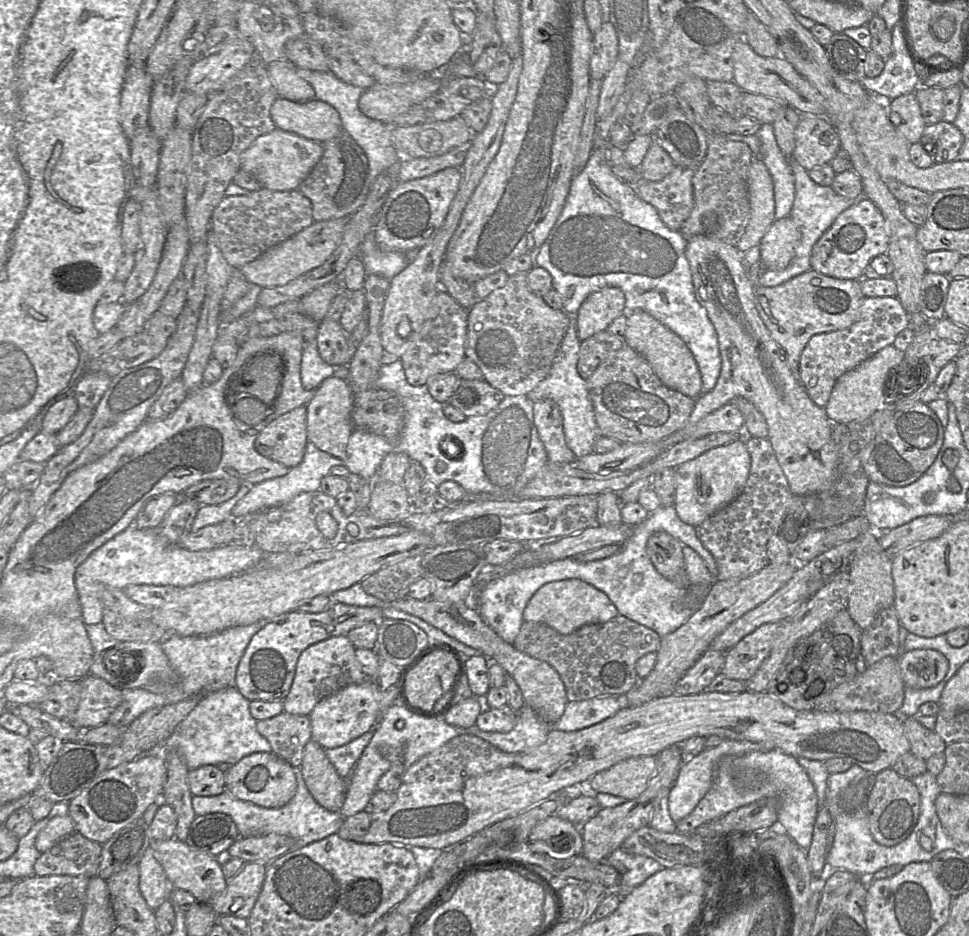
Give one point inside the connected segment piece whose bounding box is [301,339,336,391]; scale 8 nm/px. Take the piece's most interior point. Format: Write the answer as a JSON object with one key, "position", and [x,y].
{"position":[314,370]}

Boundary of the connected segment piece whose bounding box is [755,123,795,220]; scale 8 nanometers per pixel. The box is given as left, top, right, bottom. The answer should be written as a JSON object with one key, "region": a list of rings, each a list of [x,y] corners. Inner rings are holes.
{"region":[[[761,124],[756,133],[760,141],[759,158],[767,167],[774,186],[775,220],[790,215],[795,198],[795,179],[789,159],[781,152],[773,124]]]}

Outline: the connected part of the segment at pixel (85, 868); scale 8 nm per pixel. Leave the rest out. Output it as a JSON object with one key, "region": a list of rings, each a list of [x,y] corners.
{"region":[[[75,830],[41,853],[34,864],[34,874],[92,877],[98,874],[101,852],[102,844]]]}

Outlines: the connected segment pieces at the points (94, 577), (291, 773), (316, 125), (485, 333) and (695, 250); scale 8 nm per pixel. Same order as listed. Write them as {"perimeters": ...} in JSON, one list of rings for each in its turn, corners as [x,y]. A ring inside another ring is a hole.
{"perimeters":[[[[130,525],[94,550],[87,559],[77,567],[75,572],[75,586],[82,608],[82,619],[86,625],[87,634],[94,652],[99,653],[104,650],[103,657],[105,659],[106,653],[121,650],[115,648],[120,641],[109,635],[101,623],[104,606],[100,600],[100,594],[105,586],[120,590],[124,590],[130,585],[172,586],[182,588],[210,579],[224,578],[250,571],[260,563],[263,555],[264,553],[254,545],[223,545],[211,550],[190,551],[181,547],[179,544],[171,543],[159,532],[158,528],[148,530]]],[[[254,752],[231,765],[225,772],[225,785],[226,790],[236,798],[266,808],[286,805],[297,789],[294,767],[273,752]]],[[[278,97],[270,114],[277,128],[318,143],[324,143],[344,130],[337,110],[316,98],[294,102]]],[[[528,273],[509,276],[503,287],[468,310],[466,357],[477,364],[489,384],[505,396],[527,395],[549,375],[571,321],[571,316],[551,308],[529,289],[527,276]]],[[[701,235],[687,241],[685,256],[690,265],[695,296],[706,310],[715,329],[721,358],[721,370],[716,385],[710,392],[695,399],[687,423],[695,424],[729,401],[742,397],[751,402],[764,417],[768,427],[767,439],[788,480],[792,494],[805,495],[825,490],[834,483],[838,473],[838,452],[833,440],[833,423],[827,417],[824,408],[811,400],[797,375],[790,369],[785,351],[773,340],[760,319],[755,307],[754,287],[742,265],[743,254],[734,246]]]]}

